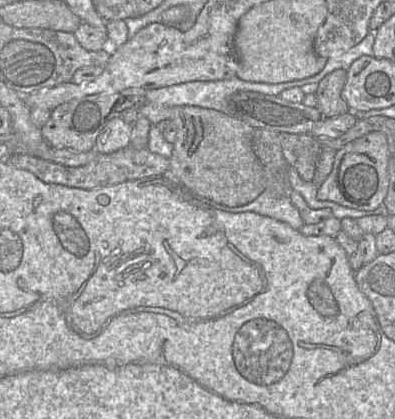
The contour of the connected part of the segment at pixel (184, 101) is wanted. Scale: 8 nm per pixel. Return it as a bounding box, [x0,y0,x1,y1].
[140,76,253,124]

